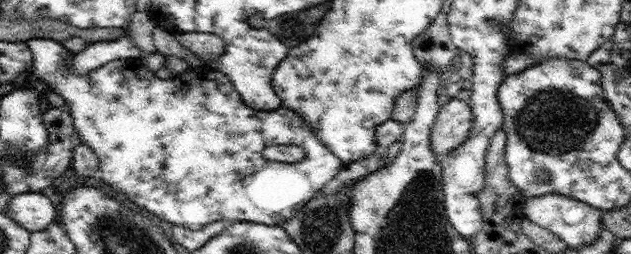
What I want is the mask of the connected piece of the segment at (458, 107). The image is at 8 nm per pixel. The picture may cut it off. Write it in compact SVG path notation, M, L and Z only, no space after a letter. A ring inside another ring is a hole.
M457 98L440 107L432 126L430 143L438 159L460 147L472 129L472 110L469 104Z

